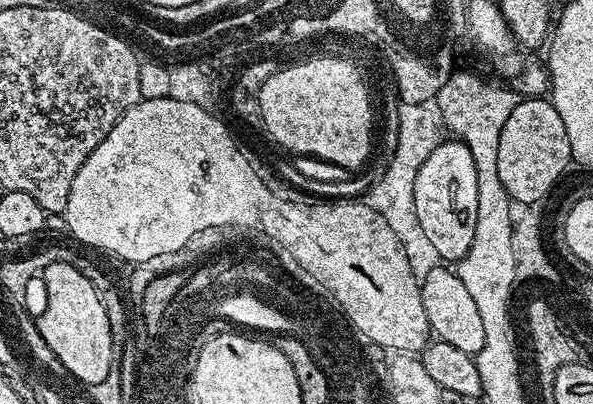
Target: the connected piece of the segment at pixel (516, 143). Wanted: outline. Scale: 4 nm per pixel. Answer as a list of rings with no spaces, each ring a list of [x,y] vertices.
[[[524,97],[506,120],[502,128],[504,167],[500,175],[511,191],[511,196],[523,200],[547,200],[547,195],[556,187],[556,182],[564,175],[568,163],[573,162],[570,137],[566,137],[566,125],[558,117],[558,109],[544,97]]]

